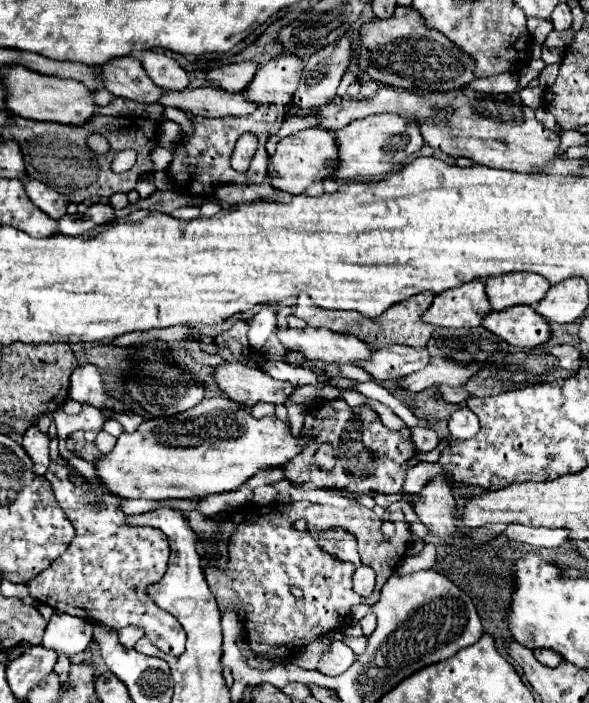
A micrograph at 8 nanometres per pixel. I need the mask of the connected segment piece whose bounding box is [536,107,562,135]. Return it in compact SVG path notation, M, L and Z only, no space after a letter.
M538 107L538 109L536 109L536 119L538 119L546 129L554 131L556 135L560 135L560 133L562 133L562 127L556 123L556 119L554 119L548 111L544 111L542 107Z

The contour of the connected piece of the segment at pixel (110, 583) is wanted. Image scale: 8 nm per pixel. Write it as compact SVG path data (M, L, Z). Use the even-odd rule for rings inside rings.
M52 463L46 479L52 483L52 489L56 491L56 499L60 503L60 507L64 509L64 513L68 515L68 519L72 521L72 525L76 527L76 537L72 539L72 543L68 545L68 549L52 561L52 565L48 569L44 569L40 575L36 575L34 579L28 581L28 591L34 599L38 599L40 603L48 603L52 609L56 611L68 611L68 615L84 615L90 621L100 621L116 631L120 631L122 627L138 627L144 629L144 635L164 653L170 655L180 655L185 651L186 634L184 629L180 627L180 623L176 621L174 615L162 611L148 595L146 595L146 585L158 581L164 573L166 573L166 563L168 563L168 539L160 529L154 527L130 527L126 523L124 513L120 511L118 503L120 499L112 493L108 493L106 489L98 489L92 491L88 485L78 489L70 483L70 479L66 477L66 467Z

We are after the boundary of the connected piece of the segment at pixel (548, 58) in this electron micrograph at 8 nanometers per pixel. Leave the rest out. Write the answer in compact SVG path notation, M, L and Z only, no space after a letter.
M543 46L542 48L541 59L548 65L553 64L555 62L561 62L563 56L564 53L562 50L547 48L545 46Z

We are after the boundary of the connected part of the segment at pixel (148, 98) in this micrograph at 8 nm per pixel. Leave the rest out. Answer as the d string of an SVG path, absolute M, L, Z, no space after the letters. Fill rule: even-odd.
M130 55L120 57L120 59L112 59L112 63L104 63L104 67L96 67L96 71L100 71L100 75L104 75L104 87L114 93L116 97L126 97L126 99L134 99L140 103L156 103L160 97L160 87L156 87L150 77L146 75L146 71L142 69L142 63Z

